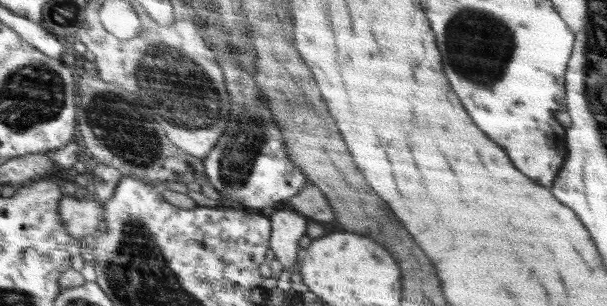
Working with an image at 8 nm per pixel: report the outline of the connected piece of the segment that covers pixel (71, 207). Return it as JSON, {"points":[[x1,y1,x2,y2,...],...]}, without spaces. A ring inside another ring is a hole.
{"points":[[92,195,78,199,63,197,59,201,59,218,61,224,66,227,69,235,83,241,85,235,97,230,97,226,103,219,103,202,95,199]]}

